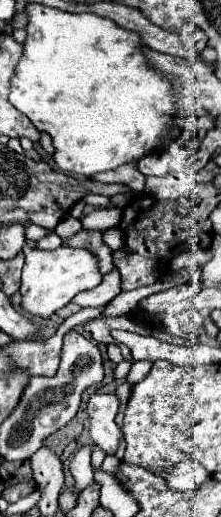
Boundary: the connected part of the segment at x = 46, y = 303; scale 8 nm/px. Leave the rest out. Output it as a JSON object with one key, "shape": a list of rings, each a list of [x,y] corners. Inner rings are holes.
{"shape":[[[28,245],[22,250],[25,252],[25,266],[21,278],[21,308],[31,316],[51,318],[57,310],[67,306],[77,292],[89,290],[101,282],[101,272],[97,268],[95,256],[85,250],[59,246],[57,250],[33,250]]]}

